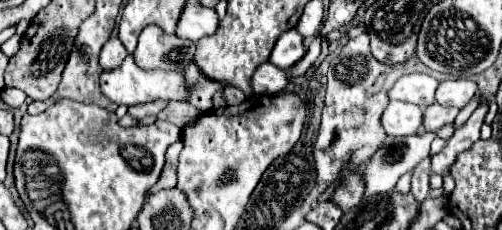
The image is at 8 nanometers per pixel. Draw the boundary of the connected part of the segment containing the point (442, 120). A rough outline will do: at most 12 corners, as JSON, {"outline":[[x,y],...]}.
{"outline":[[432,104],[424,110],[426,132],[454,122],[458,108]]}

